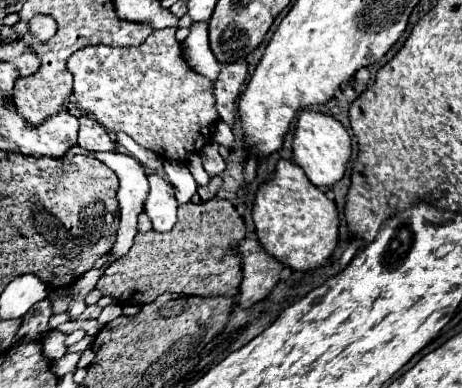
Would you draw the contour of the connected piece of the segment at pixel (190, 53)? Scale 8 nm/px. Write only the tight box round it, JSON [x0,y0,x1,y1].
[183,22,221,78]

